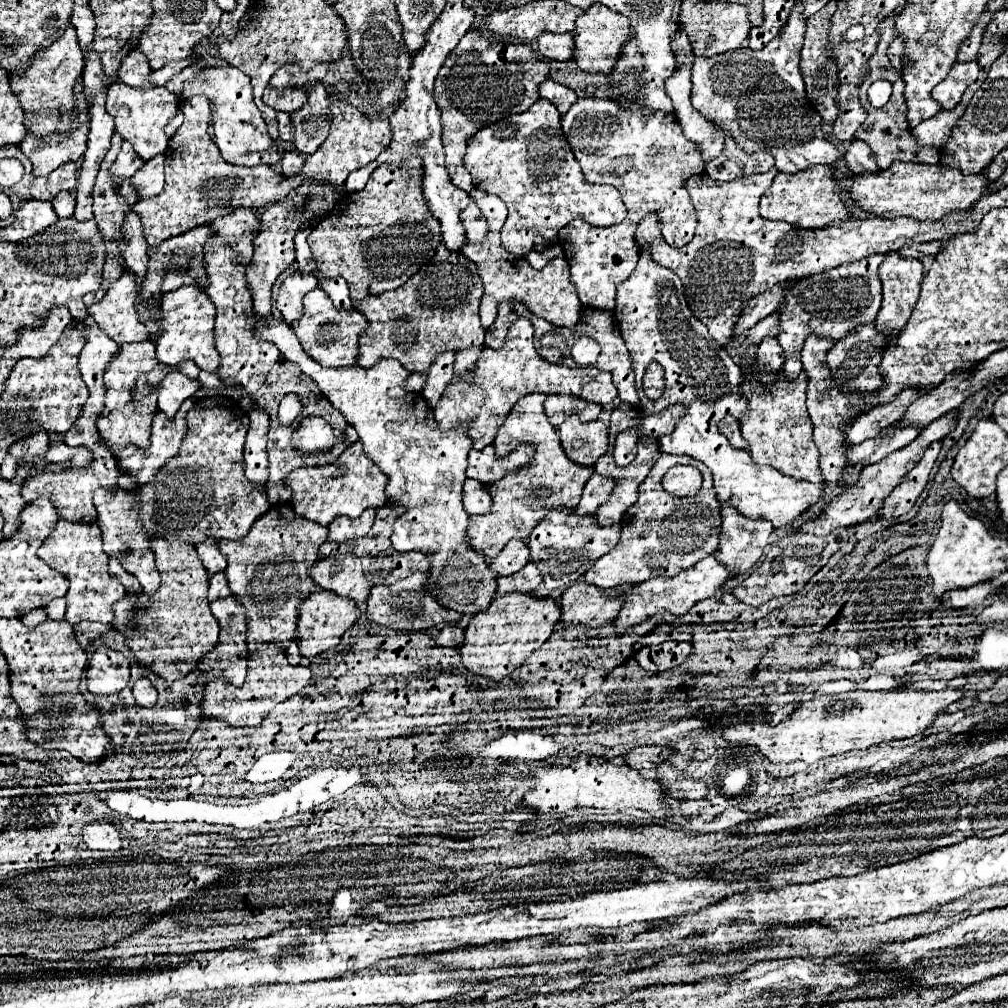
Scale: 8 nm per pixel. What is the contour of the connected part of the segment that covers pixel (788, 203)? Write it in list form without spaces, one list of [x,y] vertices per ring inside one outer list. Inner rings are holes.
[[[812,165],[794,174],[779,172],[760,199],[760,217],[782,219],[802,229],[822,229],[834,219],[848,219],[850,213],[840,199],[840,187],[832,173],[826,165]]]

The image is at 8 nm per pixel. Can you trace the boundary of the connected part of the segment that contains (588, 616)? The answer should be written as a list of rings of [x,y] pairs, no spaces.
[[[576,581],[558,599],[560,611],[562,611],[560,615],[562,627],[566,629],[570,625],[602,627],[610,623],[622,605],[620,595],[628,589],[632,589],[632,585],[622,585],[620,589],[600,591],[596,585]]]

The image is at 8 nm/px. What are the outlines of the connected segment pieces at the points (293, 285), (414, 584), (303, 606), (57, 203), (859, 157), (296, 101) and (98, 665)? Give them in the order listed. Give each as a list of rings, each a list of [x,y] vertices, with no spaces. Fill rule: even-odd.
[[[300,271],[288,275],[278,291],[278,299],[276,299],[276,309],[282,313],[284,321],[292,323],[296,321],[296,317],[300,317],[302,313],[302,299],[308,291],[316,289],[318,279],[314,275],[304,275]]]
[[[414,573],[406,579],[400,579],[398,583],[390,587],[372,587],[372,593],[368,597],[368,611],[366,617],[372,623],[386,625],[396,631],[422,631],[422,629],[440,629],[448,623],[460,621],[460,615],[456,611],[446,609],[438,599],[426,591],[426,579],[428,573]]]
[[[328,591],[312,593],[310,597],[304,599],[304,603],[300,603],[300,617],[298,617],[300,655],[314,657],[314,655],[334,649],[340,643],[344,631],[350,629],[358,621],[358,617],[360,617],[360,611],[354,601],[336,597],[334,593],[328,593]]]
[[[58,193],[54,199],[52,199],[52,207],[56,211],[58,217],[72,217],[74,215],[74,197],[72,193]]]
[[[854,139],[848,145],[844,159],[846,159],[848,169],[852,173],[864,173],[864,171],[876,171],[878,169],[872,149],[868,149],[868,145],[864,145],[864,141],[858,141],[858,139]]]
[[[268,87],[268,89],[264,91],[264,103],[266,103],[268,107],[272,107],[274,111],[294,113],[294,111],[298,111],[306,101],[308,101],[306,93],[304,93],[304,91],[298,91],[298,89],[282,89],[282,91],[276,91],[276,89]]]
[[[100,647],[86,669],[88,691],[94,695],[120,693],[130,679],[130,659],[124,653]]]

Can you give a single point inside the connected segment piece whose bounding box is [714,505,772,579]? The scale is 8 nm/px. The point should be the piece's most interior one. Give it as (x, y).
(741, 542)

